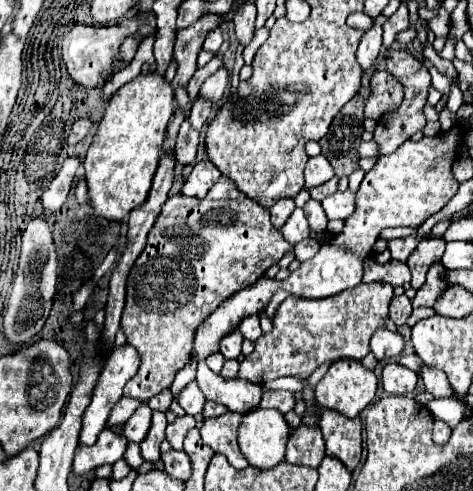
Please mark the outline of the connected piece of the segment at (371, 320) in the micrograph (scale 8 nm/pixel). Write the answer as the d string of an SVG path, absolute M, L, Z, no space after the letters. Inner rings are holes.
M360 282L352 290L344 290L330 298L300 298L288 296L274 312L272 332L256 340L252 358L244 358L238 368L240 380L268 382L282 376L308 378L320 364L340 358L362 360L370 352L370 338L378 328L384 328L388 304L394 292L390 284Z

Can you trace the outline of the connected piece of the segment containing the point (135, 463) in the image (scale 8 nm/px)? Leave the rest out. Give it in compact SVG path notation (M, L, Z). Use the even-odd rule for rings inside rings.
M128 444L126 454L124 454L124 460L128 462L130 468L138 468L138 466L144 462L142 456L140 456L140 448L138 448L138 444Z

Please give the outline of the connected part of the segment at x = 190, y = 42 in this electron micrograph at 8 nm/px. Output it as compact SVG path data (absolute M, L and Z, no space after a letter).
M204 14L198 22L192 26L178 30L176 34L176 46L174 46L174 58L178 62L178 74L172 80L172 86L188 86L188 80L196 72L196 56L202 50L202 44L214 28L218 28L224 22L224 14Z

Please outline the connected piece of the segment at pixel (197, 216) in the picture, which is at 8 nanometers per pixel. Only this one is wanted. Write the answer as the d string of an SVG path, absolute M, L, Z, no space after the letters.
M222 176L222 178L218 180L218 184L216 184L216 186L208 192L208 196L202 198L202 200L200 200L200 198L186 198L186 196L180 196L180 194L168 198L168 200L164 202L164 206L162 206L160 216L156 218L156 224L152 226L152 230L150 230L150 234L148 234L148 244L146 244L144 252L138 256L138 260L134 262L134 266L132 266L132 270L130 270L130 276L128 276L128 282L126 282L126 306L124 306L124 310L122 310L122 320L120 320L120 322L122 322L122 330L124 330L124 334L126 334L128 344L134 346L134 348L140 352L142 364L140 364L140 368L138 368L138 374L124 386L124 396L136 398L136 400L140 400L140 402L148 402L152 396L160 394L164 388L170 388L174 374L176 374L178 370L182 370L182 368L186 366L186 362L192 358L194 334L196 334L198 326L200 326L226 298L230 298L232 294L236 294L238 290L246 288L246 286L252 286L272 264L278 264L278 260L280 260L288 250L292 250L292 248L294 248L294 246L288 244L288 242L284 240L280 230L272 225L269 210L266 210L266 208L260 206L260 204L256 204L254 200L250 200L246 194L242 194L226 176Z

